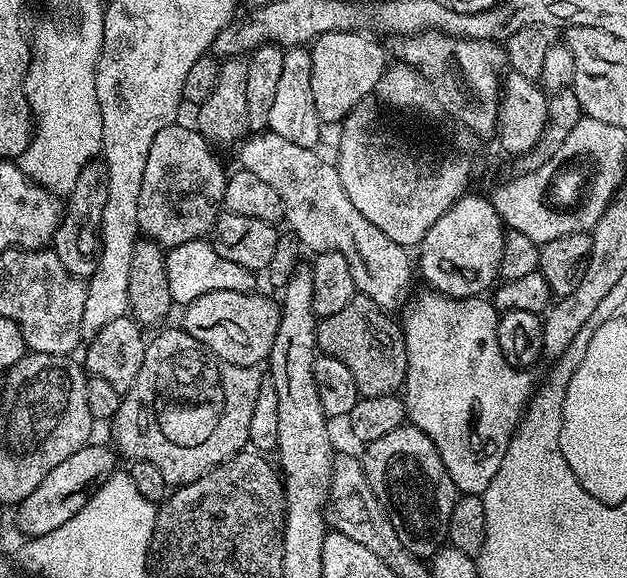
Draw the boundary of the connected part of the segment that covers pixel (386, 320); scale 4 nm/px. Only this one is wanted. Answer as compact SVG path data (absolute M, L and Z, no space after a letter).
M360 294L353 296L343 310L336 314L320 317L317 326L317 346L324 355L331 358L339 358L347 370L355 377L355 386L362 397L391 395L400 393L405 386L407 374L407 346L405 345L405 333L402 325L393 321L394 317L385 312L371 298Z

